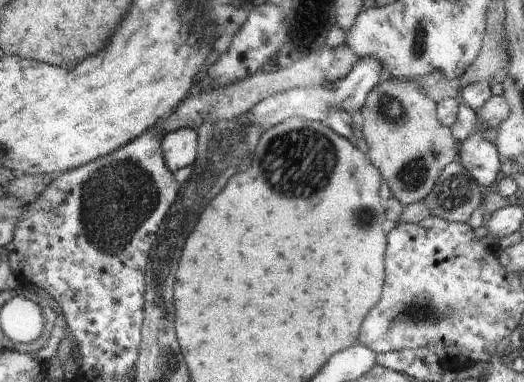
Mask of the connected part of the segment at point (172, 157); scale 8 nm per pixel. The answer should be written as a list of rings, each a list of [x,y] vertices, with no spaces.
[[[181,128],[164,136],[162,142],[164,162],[174,173],[191,167],[198,156],[197,129]]]

